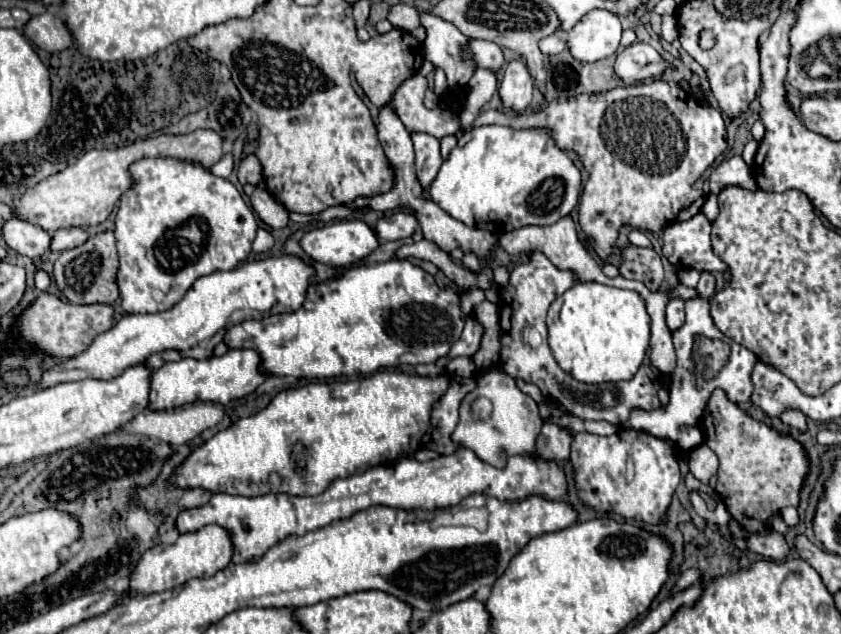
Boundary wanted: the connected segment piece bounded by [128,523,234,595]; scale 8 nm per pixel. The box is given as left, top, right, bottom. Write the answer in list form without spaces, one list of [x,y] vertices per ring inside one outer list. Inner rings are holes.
[[[216,523],[210,527],[202,527],[202,531],[194,531],[190,535],[180,535],[176,543],[172,545],[156,545],[150,551],[146,551],[136,565],[132,577],[130,577],[130,593],[160,593],[174,587],[180,587],[182,583],[194,579],[194,577],[210,577],[216,575],[220,569],[224,569],[234,555],[234,543],[230,543],[230,535],[222,531]]]

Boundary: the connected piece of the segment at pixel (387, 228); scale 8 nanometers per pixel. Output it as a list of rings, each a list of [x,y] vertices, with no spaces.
[[[396,211],[396,213],[388,215],[388,217],[382,217],[376,223],[378,237],[386,239],[386,241],[412,237],[416,229],[418,229],[418,219],[414,219],[414,215],[408,213],[408,211]]]

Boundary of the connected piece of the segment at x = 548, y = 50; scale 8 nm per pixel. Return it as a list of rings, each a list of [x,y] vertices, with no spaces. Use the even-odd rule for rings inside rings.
[[[550,35],[550,37],[540,41],[540,49],[546,55],[556,55],[556,53],[562,53],[566,49],[566,41],[562,35]]]

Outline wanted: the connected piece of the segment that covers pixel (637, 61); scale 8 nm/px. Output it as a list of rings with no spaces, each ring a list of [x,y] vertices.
[[[632,43],[622,53],[618,53],[614,69],[624,83],[632,85],[652,75],[660,75],[666,69],[666,63],[648,43]]]

